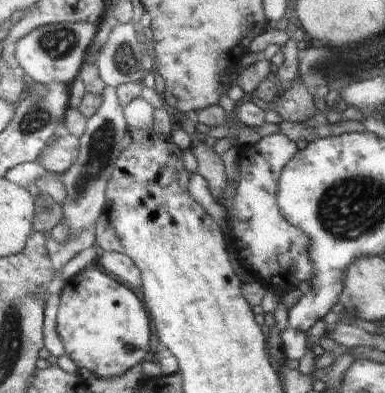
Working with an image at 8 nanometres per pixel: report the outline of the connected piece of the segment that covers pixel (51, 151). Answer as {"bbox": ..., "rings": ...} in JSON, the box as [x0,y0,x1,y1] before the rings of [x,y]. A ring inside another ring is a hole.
{"bbox":[35,133,78,173],"rings":[[[70,133],[53,138],[37,156],[35,162],[40,163],[48,172],[65,173],[76,162],[78,139]]]}

